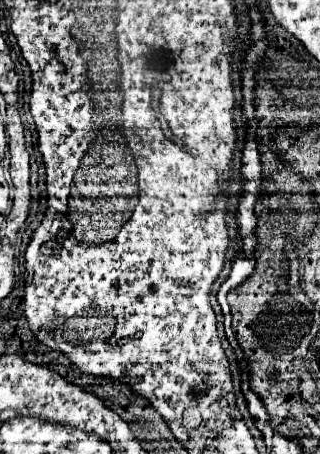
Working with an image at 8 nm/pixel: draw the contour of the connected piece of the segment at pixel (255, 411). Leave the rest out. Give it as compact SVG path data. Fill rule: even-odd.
M242 382L242 392L244 392L246 400L248 400L248 410L250 410L250 414L252 414L256 420L264 420L264 422L268 422L270 416L266 414L266 406L264 406L262 398L258 398L258 394L254 394L254 392L250 390L250 384Z

